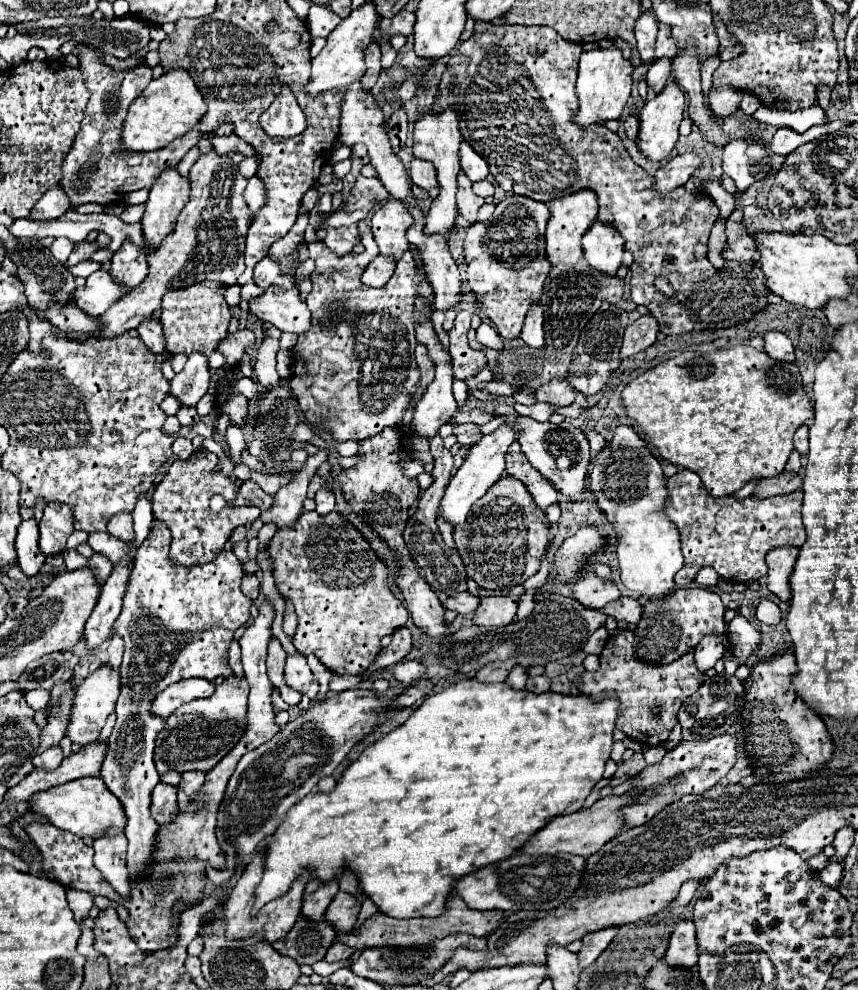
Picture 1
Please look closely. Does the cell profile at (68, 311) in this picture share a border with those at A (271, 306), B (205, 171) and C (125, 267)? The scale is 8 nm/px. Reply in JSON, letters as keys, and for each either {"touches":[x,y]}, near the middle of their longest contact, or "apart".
{"A":"apart","B":{"touches":[86,332]},"C":"apart"}

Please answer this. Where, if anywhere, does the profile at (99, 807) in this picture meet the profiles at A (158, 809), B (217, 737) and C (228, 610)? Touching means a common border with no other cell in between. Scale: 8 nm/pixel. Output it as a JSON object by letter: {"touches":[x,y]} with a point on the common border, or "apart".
{"A":"apart","B":"apart","C":{"touches":[116,797]}}

